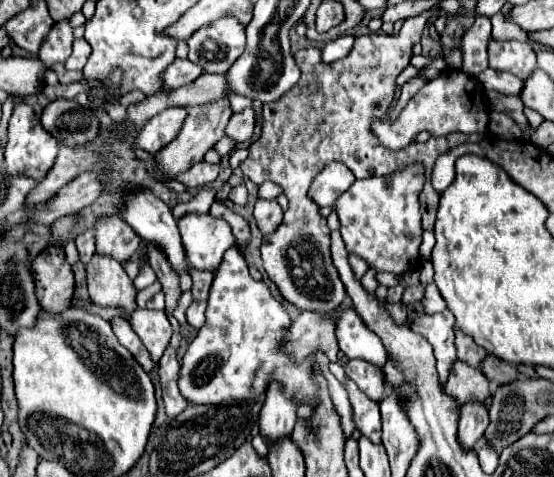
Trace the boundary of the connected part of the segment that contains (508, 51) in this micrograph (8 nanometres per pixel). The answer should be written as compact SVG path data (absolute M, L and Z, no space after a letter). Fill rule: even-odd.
M518 40L490 42L488 58L490 58L490 68L512 72L522 80L528 78L528 74L532 74L532 70L536 68L534 50L528 44Z

